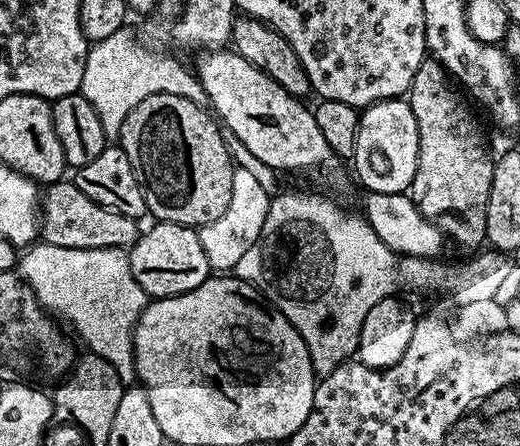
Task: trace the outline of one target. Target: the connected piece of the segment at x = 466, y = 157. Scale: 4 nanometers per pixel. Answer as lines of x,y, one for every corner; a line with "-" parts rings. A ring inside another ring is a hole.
432,59
425,60
419,71
415,71
415,79
409,88
407,100
419,127
419,159
411,186
417,210
441,230
448,240
450,237
455,244
462,245
465,249
473,249
469,251
480,250
486,244
487,203
491,195
494,158
489,157
488,151
485,150
485,133
481,130
476,115
469,110
470,102
463,96
462,90
455,87
443,66

